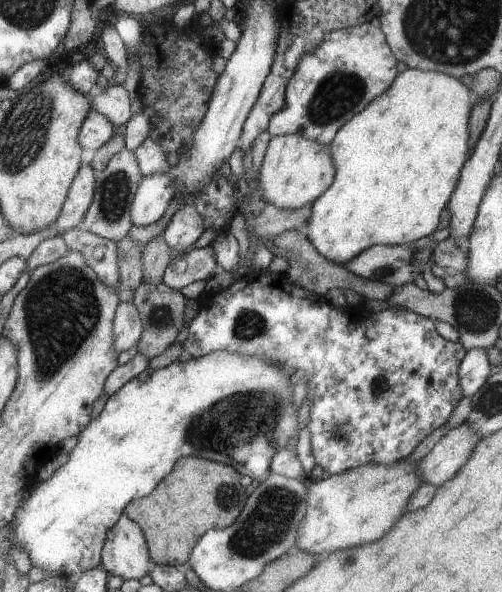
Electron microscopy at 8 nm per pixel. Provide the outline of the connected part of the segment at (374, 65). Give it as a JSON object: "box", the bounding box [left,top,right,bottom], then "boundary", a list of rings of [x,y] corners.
{"box":[268,22,396,147],"boundary":[[[369,22],[323,33],[317,47],[297,58],[297,67],[285,85],[283,103],[268,121],[269,135],[297,133],[327,147],[348,119],[384,93],[396,79],[396,56],[383,34]]]}

